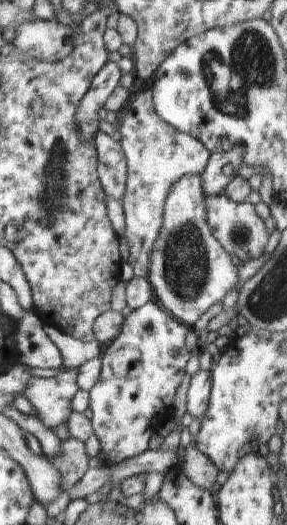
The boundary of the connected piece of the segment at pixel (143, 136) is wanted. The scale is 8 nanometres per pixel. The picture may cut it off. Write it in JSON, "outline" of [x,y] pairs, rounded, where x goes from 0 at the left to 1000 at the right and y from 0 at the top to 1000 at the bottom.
{"outline":[[[530,168],[484,177],[456,196],[456,208],[429,234],[415,238],[422,253],[418,274],[439,299],[439,362],[425,375],[425,396],[436,408],[439,438],[432,451],[449,465],[446,505],[463,509],[460,524],[481,530],[512,530],[523,507],[523,486],[533,465],[554,448],[568,421],[571,387],[589,371],[599,352],[645,331],[697,335],[718,320],[725,303],[739,293],[686,263],[662,253],[620,248],[575,234],[540,211]]]}

